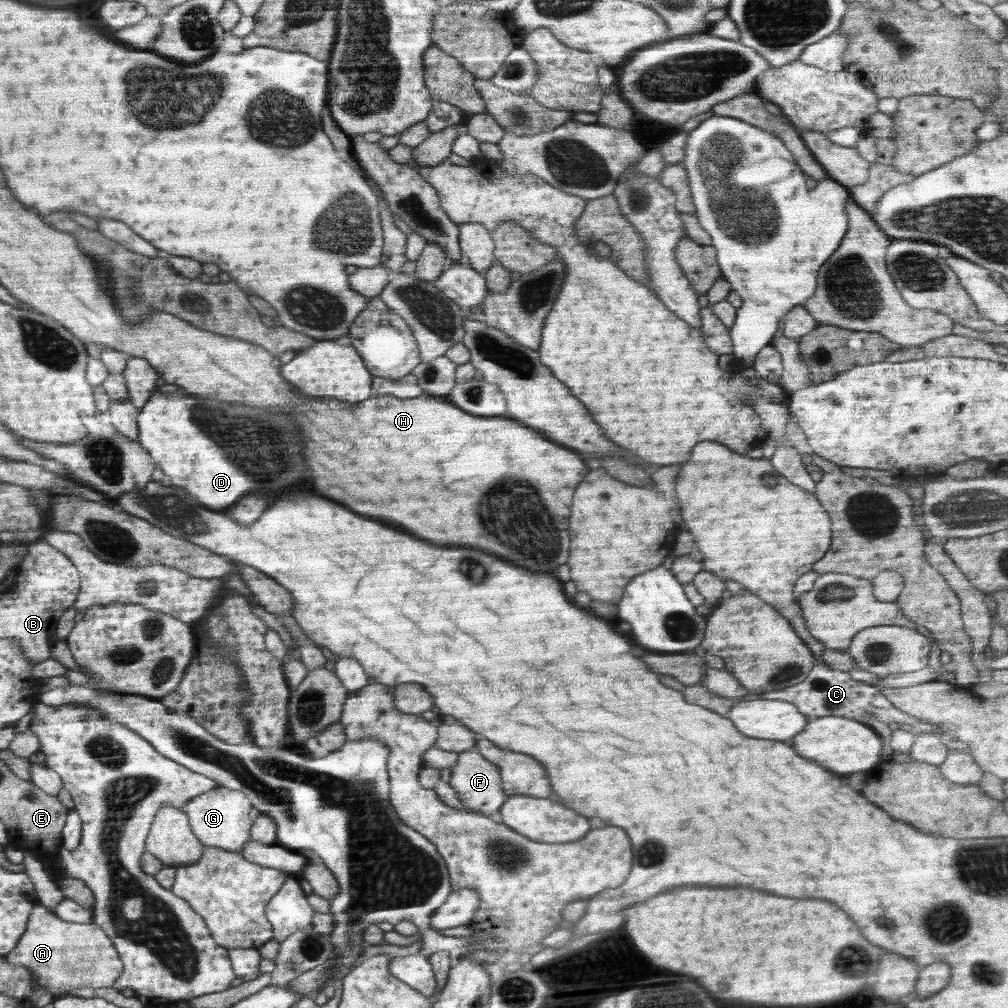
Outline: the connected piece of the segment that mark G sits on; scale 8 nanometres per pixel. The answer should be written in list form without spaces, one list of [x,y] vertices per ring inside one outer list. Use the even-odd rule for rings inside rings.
[[[218,786],[204,794],[191,798],[181,809],[186,813],[193,834],[207,847],[240,853],[244,845],[251,840],[250,830],[253,821],[248,813],[252,803],[242,791]]]

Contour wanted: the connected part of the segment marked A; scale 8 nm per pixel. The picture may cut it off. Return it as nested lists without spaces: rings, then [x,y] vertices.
[[[42,904],[33,908],[27,930],[6,959],[10,964],[26,967],[35,984],[50,993],[82,987],[112,987],[123,973],[122,958],[103,928],[94,922],[80,924],[60,920]]]

